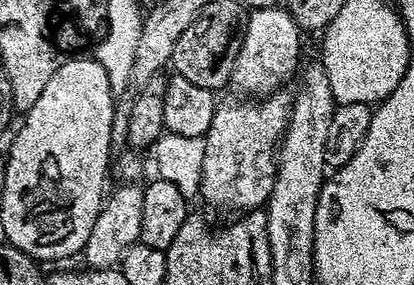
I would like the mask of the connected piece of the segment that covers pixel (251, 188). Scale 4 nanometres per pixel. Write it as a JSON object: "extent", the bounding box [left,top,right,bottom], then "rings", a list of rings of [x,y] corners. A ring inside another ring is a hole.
{"extent":[199,92,293,212],"rings":[[[277,92],[259,100],[240,100],[244,102],[228,102],[217,105],[214,112],[214,120],[210,120],[210,128],[204,133],[204,143],[206,144],[206,160],[202,162],[202,176],[200,177],[199,197],[204,198],[204,202],[208,206],[213,206],[216,210],[240,210],[236,212],[251,212],[261,209],[267,203],[270,192],[274,188],[274,180],[276,179],[276,164],[278,161],[278,147],[284,140],[284,129],[288,127],[288,117],[292,111],[293,95],[291,93]]]}

